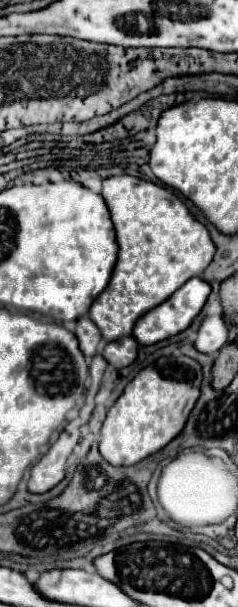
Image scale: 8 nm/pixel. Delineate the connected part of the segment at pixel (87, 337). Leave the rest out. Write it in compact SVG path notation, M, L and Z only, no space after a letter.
M79 318L77 320L77 328L75 328L75 336L79 340L79 348L87 358L93 358L97 354L97 346L101 342L101 332L99 328L87 318Z

